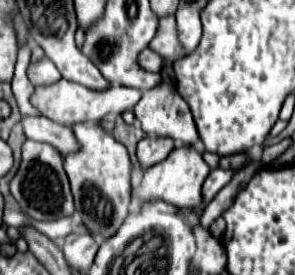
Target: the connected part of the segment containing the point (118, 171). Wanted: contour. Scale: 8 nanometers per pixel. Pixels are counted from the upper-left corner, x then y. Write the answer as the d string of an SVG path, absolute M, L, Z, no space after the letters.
M78 122L78 124L72 126L72 132L74 132L76 140L78 140L78 150L64 156L64 170L66 170L68 178L70 178L76 212L80 214L82 222L92 232L92 236L108 238L120 228L120 224L128 216L128 206L130 206L130 168L132 168L130 156L128 156L126 148L118 140L114 140L112 134L104 132L104 128L100 124L90 126L90 124Z

